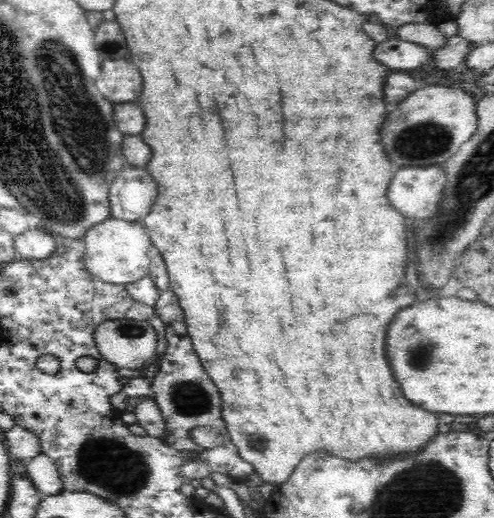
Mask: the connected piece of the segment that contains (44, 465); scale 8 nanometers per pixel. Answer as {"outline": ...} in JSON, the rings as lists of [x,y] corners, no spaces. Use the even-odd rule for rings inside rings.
{"outline":[[[43,453],[31,458],[26,472],[27,478],[43,496],[52,496],[64,490],[55,463]]]}

